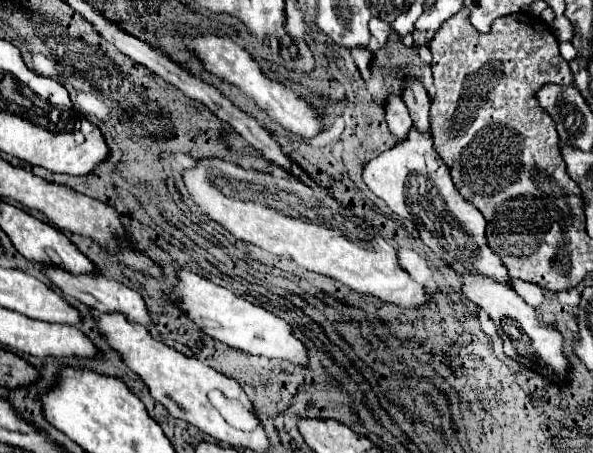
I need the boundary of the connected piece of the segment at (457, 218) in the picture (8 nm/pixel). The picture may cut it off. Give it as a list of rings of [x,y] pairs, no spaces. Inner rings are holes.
[[[412,128],[406,142],[396,144],[392,150],[382,152],[364,166],[362,180],[378,198],[382,198],[392,208],[392,212],[416,224],[420,240],[442,262],[470,274],[488,276],[502,284],[512,282],[508,268],[488,246],[484,216],[476,206],[470,206],[470,202],[466,202],[458,194],[450,178],[450,168],[432,148],[432,138],[426,138]]]

